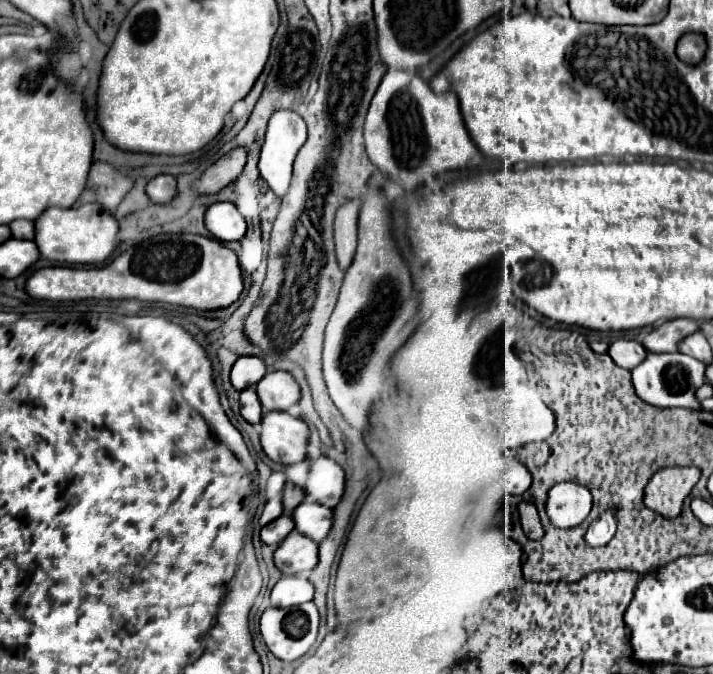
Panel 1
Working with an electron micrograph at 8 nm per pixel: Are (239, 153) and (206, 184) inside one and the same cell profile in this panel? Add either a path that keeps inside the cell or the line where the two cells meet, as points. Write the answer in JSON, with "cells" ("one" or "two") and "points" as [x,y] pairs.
{"cells":"one","points":[[226,169]]}

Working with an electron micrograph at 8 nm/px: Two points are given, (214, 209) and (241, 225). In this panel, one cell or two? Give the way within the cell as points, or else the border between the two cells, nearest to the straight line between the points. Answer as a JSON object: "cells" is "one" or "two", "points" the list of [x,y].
{"cells":"one","points":[[237,231]]}

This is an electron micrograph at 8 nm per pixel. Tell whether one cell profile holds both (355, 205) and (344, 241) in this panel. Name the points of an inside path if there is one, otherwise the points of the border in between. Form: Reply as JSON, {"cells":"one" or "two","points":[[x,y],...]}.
{"cells":"one","points":[[346,223]]}

